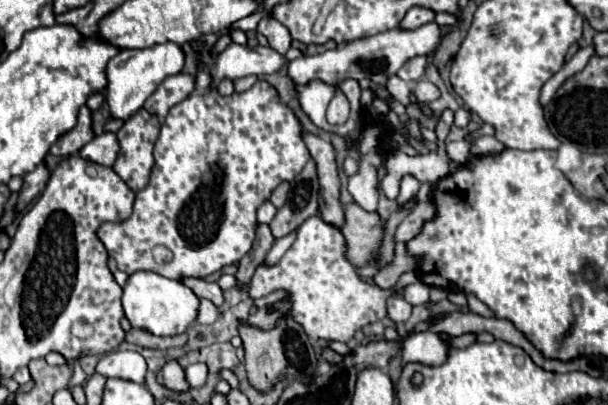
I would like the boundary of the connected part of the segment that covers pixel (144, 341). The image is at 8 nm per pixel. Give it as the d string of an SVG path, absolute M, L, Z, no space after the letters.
M130 329L126 333L126 341L140 345L140 347L150 347L150 349L170 349L170 347L182 347L186 345L186 335L174 335L174 337L156 337L144 329Z

